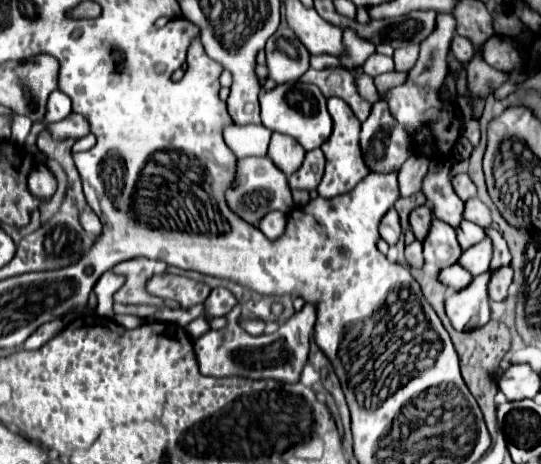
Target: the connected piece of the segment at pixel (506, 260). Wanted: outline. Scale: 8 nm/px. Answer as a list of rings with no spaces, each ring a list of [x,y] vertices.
[[[484,228],[486,230],[486,236],[492,240],[492,268],[500,268],[500,266],[508,266],[510,264],[510,252],[508,252],[508,246],[504,242],[504,238],[494,230],[494,228]]]

